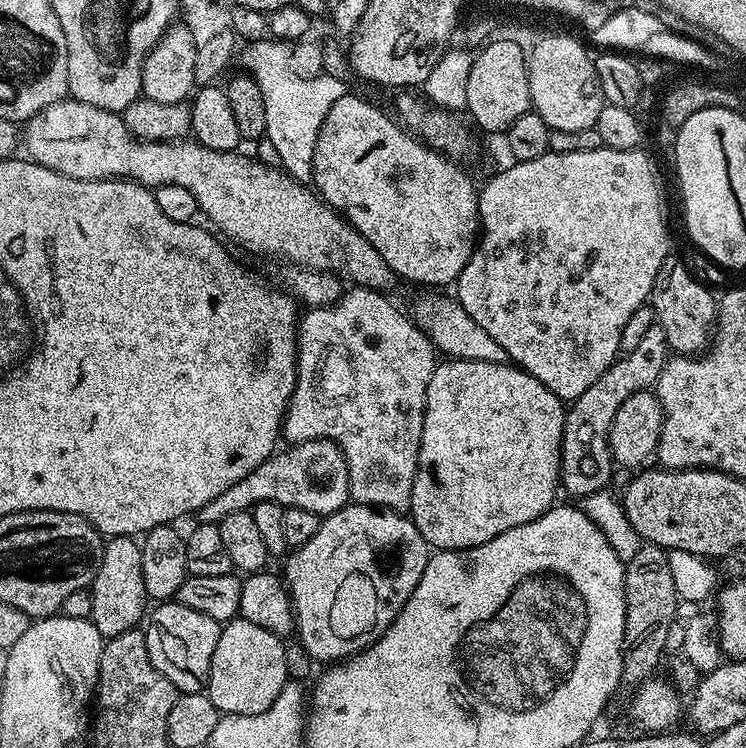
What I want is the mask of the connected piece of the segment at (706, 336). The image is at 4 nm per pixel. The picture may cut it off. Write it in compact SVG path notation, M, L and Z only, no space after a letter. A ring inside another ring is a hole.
M669 258L662 262L654 278L650 297L650 307L654 313L655 323L666 330L669 349L681 356L700 354L707 349L716 327L718 300L704 284L699 284L688 273L688 268L680 260Z

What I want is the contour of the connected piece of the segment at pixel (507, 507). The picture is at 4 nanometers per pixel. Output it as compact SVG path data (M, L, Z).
M445 359L443 362L437 363L436 369L432 372L432 377L428 383L426 390L426 406L424 407L424 421L422 422L422 442L418 450L418 466L416 467L416 477L414 478L414 490L412 491L412 502L410 505L410 519L416 523L416 529L422 534L422 538L433 549L436 550L459 550L462 548L473 548L474 546L482 546L486 542L490 542L490 538L498 538L498 534L506 534L506 530L514 530L514 526L522 526L526 522L534 522L543 512L547 512L549 508L557 503L556 488L561 487L560 483L560 443L564 437L564 414L566 411L565 401L560 400L550 390L546 390L546 386L542 386L542 382L538 382L538 378L534 378L531 374L524 371L523 368L513 366L511 363L495 364L494 362L478 362L477 360L453 360Z

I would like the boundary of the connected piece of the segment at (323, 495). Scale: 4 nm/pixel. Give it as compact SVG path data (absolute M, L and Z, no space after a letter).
M309 438L293 443L285 452L277 451L246 478L222 490L218 498L200 508L198 520L202 524L220 524L226 514L242 512L262 502L276 503L283 509L310 510L317 518L323 518L343 508L349 500L348 463L344 451L330 439Z

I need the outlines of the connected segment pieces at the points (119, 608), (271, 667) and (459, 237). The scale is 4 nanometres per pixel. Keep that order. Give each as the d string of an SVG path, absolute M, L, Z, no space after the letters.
M113 536L105 539L102 562L98 566L98 574L92 579L90 591L92 594L90 619L100 636L105 638L117 636L137 627L145 619L144 604L149 603L149 598L146 586L142 582L140 546L133 537Z
M237 618L221 627L206 685L206 694L219 712L254 715L274 705L274 700L290 679L288 652L284 644L281 637L270 630L262 630L262 626L254 626L254 622Z
M345 94L342 98L338 98L338 102L334 102L334 106L330 106L330 114L326 114L326 122L322 122L322 130L318 134L318 142L314 146L311 183L314 185L320 199L329 208L342 214L344 219L357 232L362 233L366 238L366 242L370 242L370 246L374 246L374 250L378 250L378 254L382 254L382 258L387 262L388 267L399 279L401 276L402 279L413 280L416 284L451 285L462 274L466 262L476 248L478 225L480 223L480 202L477 185L472 185L471 178L460 169L463 167L457 161L448 159L441 152L435 152L433 148L429 148L427 144L417 140L411 132L401 127L389 113L388 116L378 105L371 104L370 101L363 100L360 96Z

